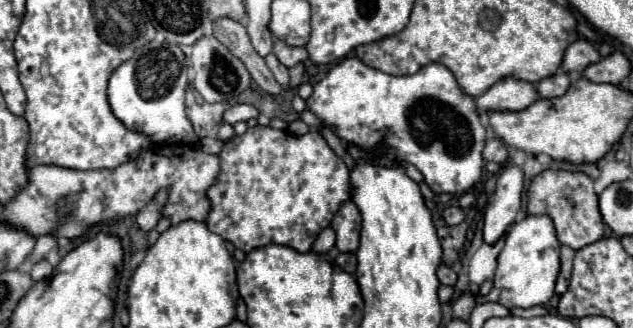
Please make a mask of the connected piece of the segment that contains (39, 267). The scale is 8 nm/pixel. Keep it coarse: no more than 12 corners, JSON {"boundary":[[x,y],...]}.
{"boundary":[[45,262],[33,264],[31,278],[33,282],[49,280],[53,266]]}

